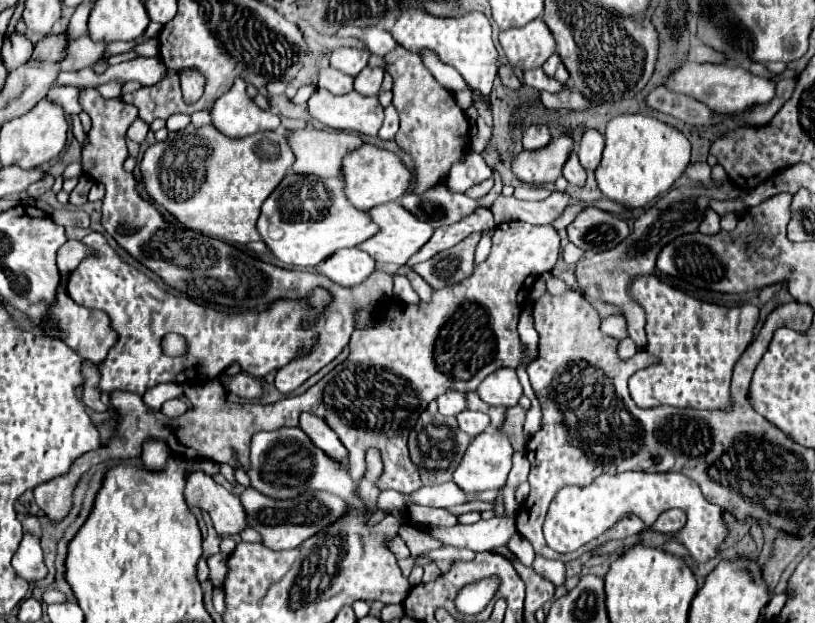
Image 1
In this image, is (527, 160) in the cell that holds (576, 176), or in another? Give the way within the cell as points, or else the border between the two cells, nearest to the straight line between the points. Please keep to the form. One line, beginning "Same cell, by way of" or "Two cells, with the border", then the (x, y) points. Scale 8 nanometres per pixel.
Two cells, with the border (562, 176), (563, 165), (567, 162), (569, 155), (572, 153), (572, 150), (575, 149)

